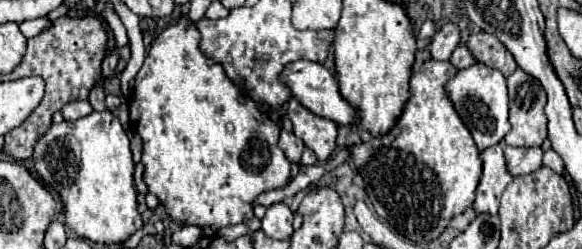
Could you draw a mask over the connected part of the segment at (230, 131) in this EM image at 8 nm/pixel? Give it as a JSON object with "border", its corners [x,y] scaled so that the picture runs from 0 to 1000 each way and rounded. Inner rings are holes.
{"border":[[[314,64],[308,80],[304,104],[290,104],[287,120],[280,120],[266,169],[259,177],[253,233],[246,249],[246,273],[239,281],[235,313],[232,313],[232,361],[225,386],[225,466],[232,490],[232,522],[246,562],[246,659],[249,659],[249,699],[246,723],[256,755],[259,779],[266,779],[273,795],[273,811],[280,811],[287,859],[304,892],[304,900],[335,900],[335,908],[366,908],[369,924],[393,908],[393,900],[411,900],[411,892],[424,892],[428,884],[428,827],[435,819],[435,803],[448,779],[448,771],[462,771],[473,755],[490,755],[500,731],[500,651],[493,643],[493,627],[486,618],[486,602],[476,586],[479,562],[479,514],[473,506],[473,490],[466,490],[462,466],[455,466],[452,450],[442,442],[438,410],[431,410],[431,394],[424,394],[418,378],[418,361],[411,361],[411,345],[404,345],[383,289],[383,273],[376,257],[369,257],[366,241],[352,233],[342,209],[342,129],[335,104],[321,104],[321,64]]]}

